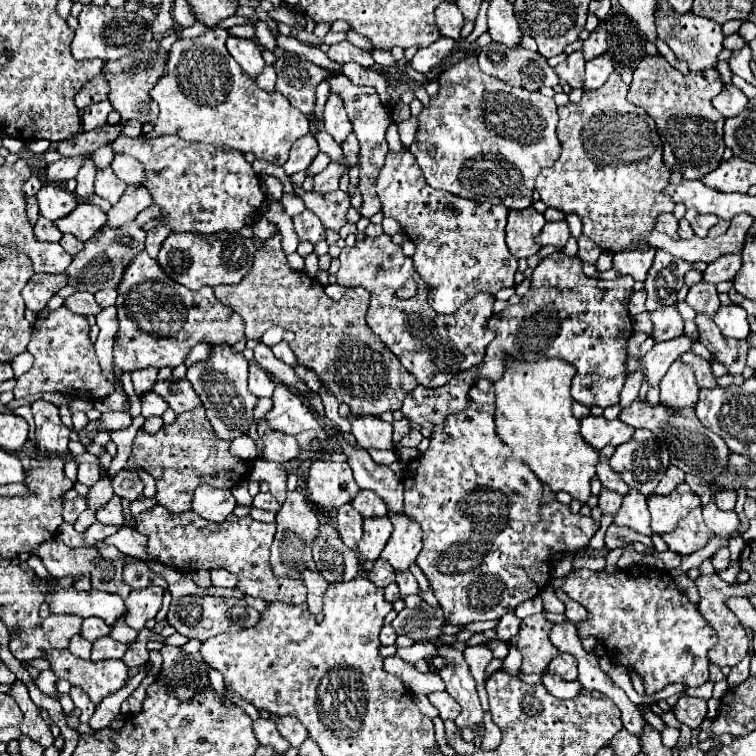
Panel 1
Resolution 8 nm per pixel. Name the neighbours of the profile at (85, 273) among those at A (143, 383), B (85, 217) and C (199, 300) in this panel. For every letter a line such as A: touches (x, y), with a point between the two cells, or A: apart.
A: apart
B: touches (95, 234)
C: touches (127, 266)

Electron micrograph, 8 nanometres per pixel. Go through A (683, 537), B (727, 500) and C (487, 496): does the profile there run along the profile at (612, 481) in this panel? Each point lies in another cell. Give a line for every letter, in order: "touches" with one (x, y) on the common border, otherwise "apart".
A: apart
B: apart
C: apart

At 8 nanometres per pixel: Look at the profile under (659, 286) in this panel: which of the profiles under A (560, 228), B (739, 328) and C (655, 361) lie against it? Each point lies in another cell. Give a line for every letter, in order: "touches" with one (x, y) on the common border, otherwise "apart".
A: apart
B: apart
C: apart

